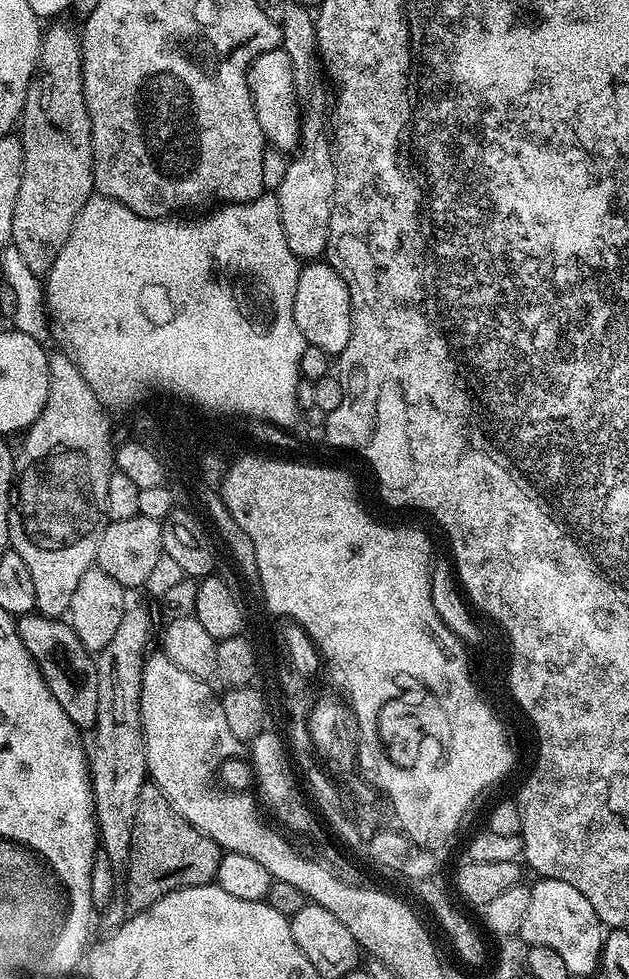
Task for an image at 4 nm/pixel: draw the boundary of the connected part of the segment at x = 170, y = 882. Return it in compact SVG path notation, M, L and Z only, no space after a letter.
M145 783L138 798L138 818L126 869L128 886L122 890L132 907L131 911L144 912L154 906L154 902L180 888L213 883L221 855L222 849L177 814L155 784Z

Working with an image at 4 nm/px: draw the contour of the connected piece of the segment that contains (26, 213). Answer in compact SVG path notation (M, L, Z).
M52 22L52 24L43 29L40 38L40 57L36 63L36 73L33 74L28 82L28 93L26 94L26 102L24 110L18 121L18 135L20 145L24 151L24 165L22 166L22 182L18 186L18 198L14 202L14 222L12 223L11 247L18 250L18 254L22 254L22 262L26 262L26 266L30 266L30 270L37 274L47 274L52 268L54 258L58 258L58 254L62 250L62 246L66 246L66 238L70 238L70 230L74 226L74 222L78 218L78 214L82 210L82 206L86 206L86 202L94 194L92 183L94 182L94 174L92 173L92 123L90 122L90 114L86 110L86 98L84 97L84 83L82 82L82 66L84 59L82 58L82 50L80 48L80 38L77 29L67 28L64 24L56 24L60 22Z

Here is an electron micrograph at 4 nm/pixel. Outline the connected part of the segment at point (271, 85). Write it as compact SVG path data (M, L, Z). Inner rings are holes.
M284 47L274 50L266 50L260 56L254 58L248 65L248 89L254 102L254 114L258 118L258 126L262 126L262 134L265 141L271 147L280 148L283 152L291 153L300 142L300 123L302 121L302 108L298 103L298 97L294 90L294 78L290 74L290 58Z

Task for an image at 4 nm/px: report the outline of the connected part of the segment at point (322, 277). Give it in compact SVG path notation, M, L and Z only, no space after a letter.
M308 262L298 274L298 290L294 290L294 322L305 345L318 346L330 358L339 357L350 342L352 307L348 287L326 262Z

